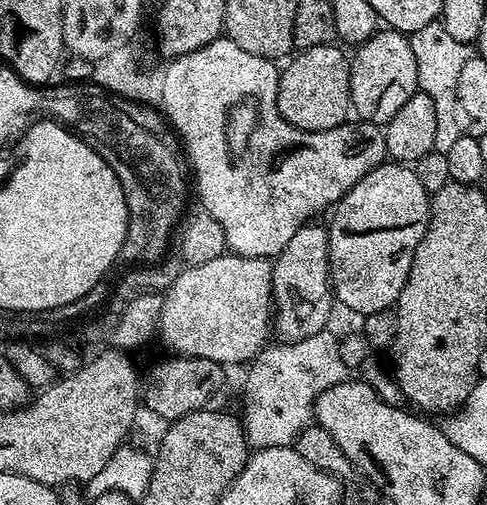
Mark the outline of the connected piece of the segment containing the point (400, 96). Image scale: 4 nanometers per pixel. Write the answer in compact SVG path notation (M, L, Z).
M378 29L366 43L359 44L352 52L349 76L351 107L356 118L378 125L391 121L396 111L419 90L410 36L403 31Z

